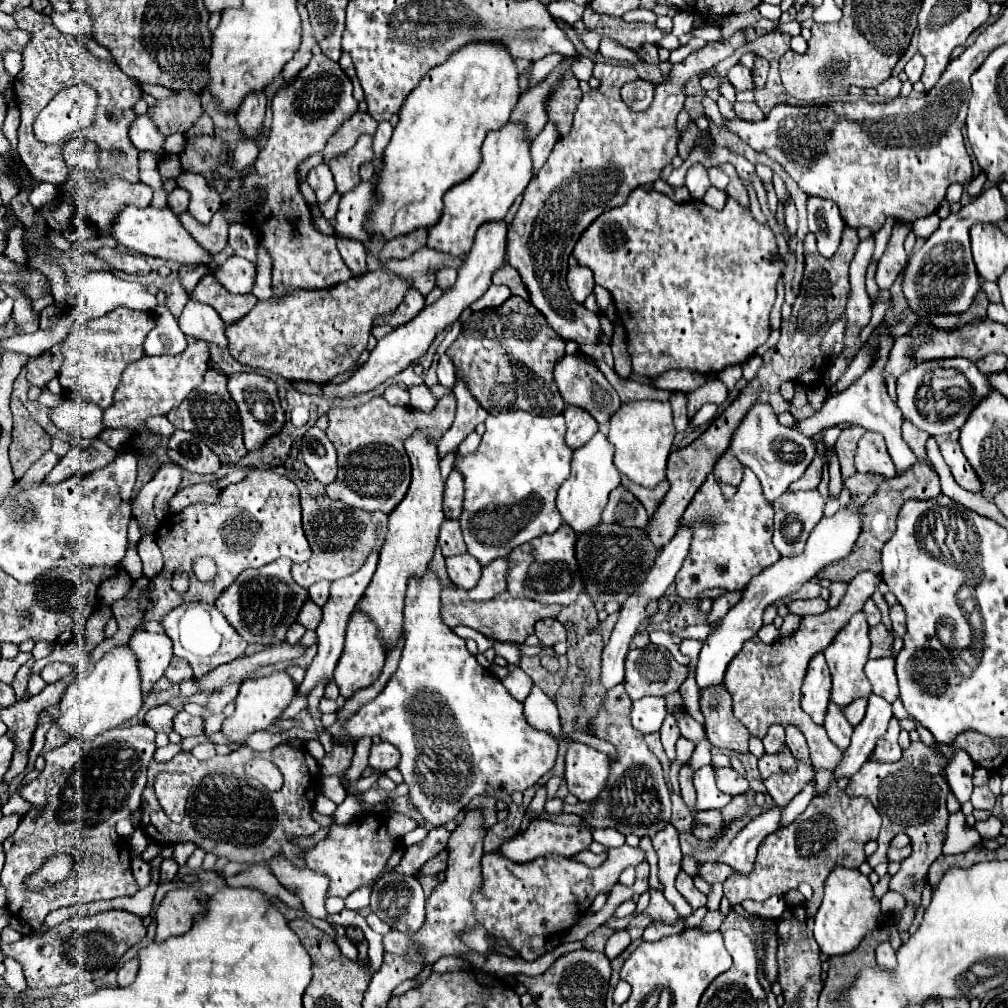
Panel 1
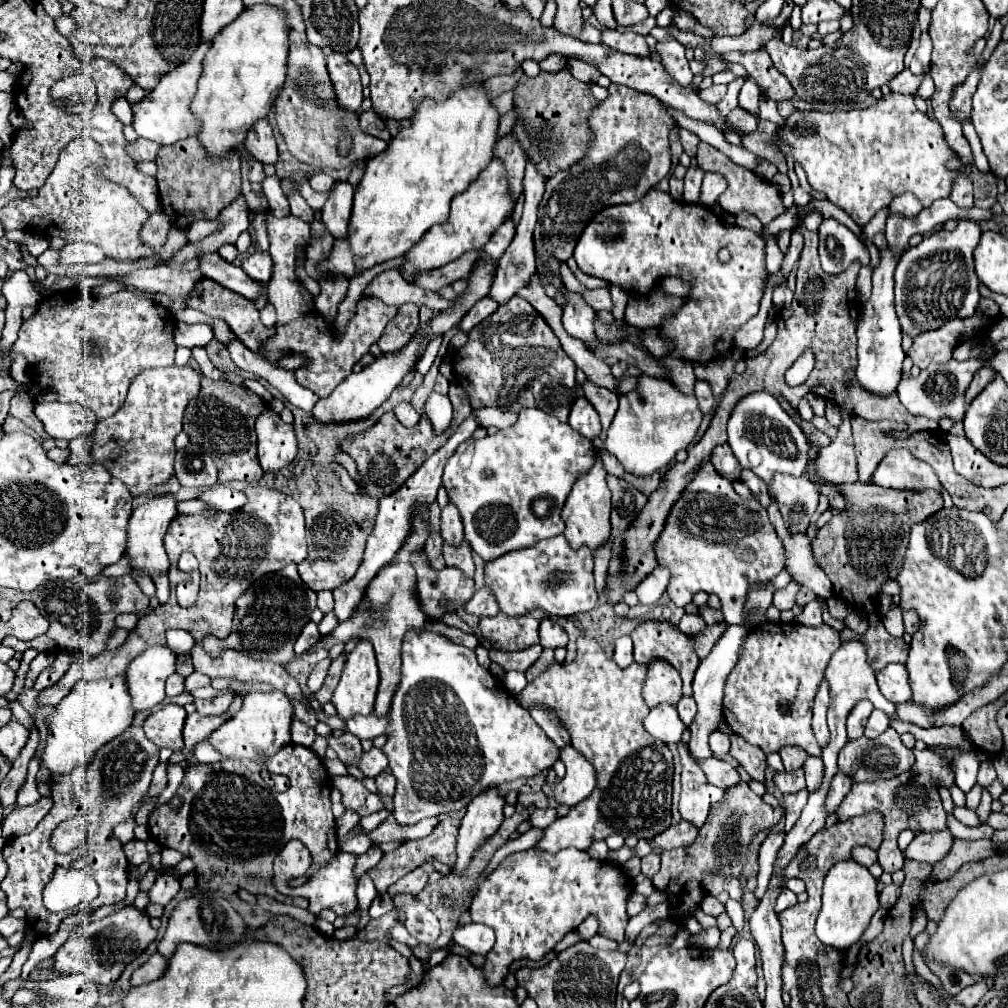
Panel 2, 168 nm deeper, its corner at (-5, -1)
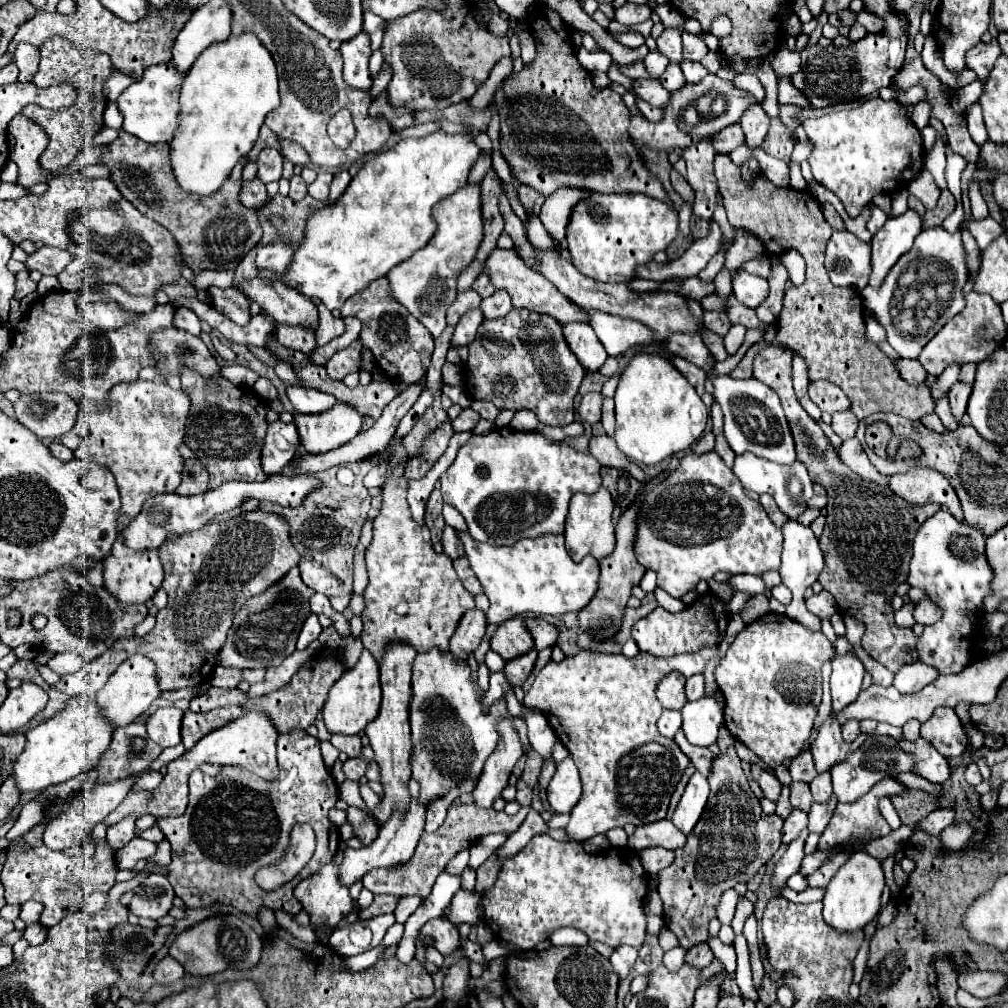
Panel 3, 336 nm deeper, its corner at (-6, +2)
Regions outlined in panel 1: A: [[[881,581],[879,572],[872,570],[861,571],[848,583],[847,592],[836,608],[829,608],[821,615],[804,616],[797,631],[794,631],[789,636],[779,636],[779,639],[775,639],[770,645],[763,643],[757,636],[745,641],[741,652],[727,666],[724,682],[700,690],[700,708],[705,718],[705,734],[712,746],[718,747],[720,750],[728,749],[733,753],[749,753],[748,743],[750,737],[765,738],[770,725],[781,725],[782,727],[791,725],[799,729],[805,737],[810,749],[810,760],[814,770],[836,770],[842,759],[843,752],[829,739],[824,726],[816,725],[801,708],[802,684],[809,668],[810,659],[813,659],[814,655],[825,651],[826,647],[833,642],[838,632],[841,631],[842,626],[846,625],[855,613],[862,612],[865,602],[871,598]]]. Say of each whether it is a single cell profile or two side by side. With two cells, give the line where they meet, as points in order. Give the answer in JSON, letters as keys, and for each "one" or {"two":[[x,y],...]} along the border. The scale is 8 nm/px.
{"A":{"two":[[724,683],[724,687],[730,694],[732,701],[732,714],[752,736]]}}

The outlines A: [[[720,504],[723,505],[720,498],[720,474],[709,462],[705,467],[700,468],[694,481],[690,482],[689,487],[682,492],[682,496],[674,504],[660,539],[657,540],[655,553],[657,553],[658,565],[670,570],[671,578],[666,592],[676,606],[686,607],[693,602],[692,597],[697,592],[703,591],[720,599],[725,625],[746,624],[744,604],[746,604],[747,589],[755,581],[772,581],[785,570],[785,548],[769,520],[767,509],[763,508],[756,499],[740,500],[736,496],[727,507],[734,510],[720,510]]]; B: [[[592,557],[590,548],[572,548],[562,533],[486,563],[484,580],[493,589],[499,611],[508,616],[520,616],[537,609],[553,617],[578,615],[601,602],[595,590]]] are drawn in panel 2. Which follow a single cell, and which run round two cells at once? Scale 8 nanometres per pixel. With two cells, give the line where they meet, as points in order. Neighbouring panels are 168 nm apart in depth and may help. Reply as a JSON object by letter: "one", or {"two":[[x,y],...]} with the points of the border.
{"A":"one","B":"one"}

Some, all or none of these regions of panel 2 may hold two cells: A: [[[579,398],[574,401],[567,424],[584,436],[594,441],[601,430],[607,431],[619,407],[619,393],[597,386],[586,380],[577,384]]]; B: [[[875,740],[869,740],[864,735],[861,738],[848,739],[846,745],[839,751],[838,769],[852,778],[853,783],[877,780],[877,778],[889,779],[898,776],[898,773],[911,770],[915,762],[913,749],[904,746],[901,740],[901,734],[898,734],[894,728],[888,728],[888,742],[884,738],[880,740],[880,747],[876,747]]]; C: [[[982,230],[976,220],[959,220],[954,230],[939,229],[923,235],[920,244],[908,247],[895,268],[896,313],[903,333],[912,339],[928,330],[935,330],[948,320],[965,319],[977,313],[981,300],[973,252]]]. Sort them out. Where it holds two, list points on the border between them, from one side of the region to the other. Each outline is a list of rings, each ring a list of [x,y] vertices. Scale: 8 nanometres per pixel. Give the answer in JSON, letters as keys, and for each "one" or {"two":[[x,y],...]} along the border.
{"A":{"two":[[579,395],[594,408],[603,429]]},"B":"one","C":"one"}

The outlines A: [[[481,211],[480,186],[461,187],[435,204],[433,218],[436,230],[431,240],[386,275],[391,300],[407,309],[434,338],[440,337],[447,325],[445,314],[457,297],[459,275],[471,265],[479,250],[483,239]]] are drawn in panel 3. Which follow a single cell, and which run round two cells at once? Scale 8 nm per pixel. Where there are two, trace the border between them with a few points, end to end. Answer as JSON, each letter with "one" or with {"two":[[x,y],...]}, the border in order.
{"A":"one"}

